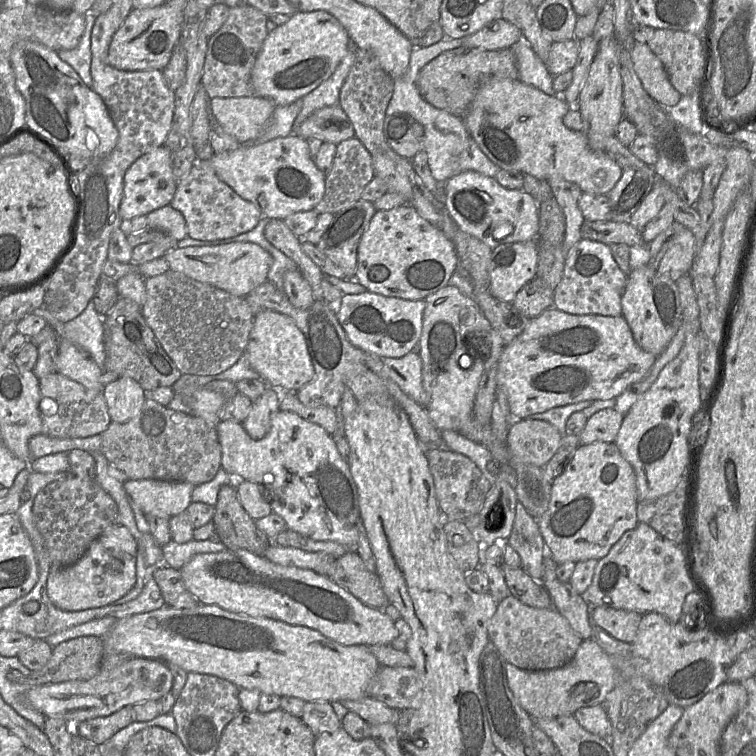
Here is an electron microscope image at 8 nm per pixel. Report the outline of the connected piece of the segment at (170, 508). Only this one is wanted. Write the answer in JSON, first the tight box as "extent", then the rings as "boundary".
{"extent":[123,479,195,517],"boundary":[[[153,479],[127,480],[123,487],[145,515],[173,517],[184,512],[191,504],[195,486],[188,482]]]}

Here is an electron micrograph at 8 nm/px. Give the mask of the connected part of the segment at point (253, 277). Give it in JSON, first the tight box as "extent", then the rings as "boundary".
{"extent":[163,242,272,297],"boundary":[[[231,242],[218,245],[177,247],[163,256],[170,270],[181,272],[202,283],[210,284],[232,295],[245,297],[267,281],[272,256],[258,244]]]}

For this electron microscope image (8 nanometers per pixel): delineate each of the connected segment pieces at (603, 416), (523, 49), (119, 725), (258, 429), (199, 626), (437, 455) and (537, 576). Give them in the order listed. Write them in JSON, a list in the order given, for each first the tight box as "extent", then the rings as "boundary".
[{"extent":[578,408,624,445],"boundary":[[[615,408],[599,410],[588,418],[587,423],[578,435],[580,445],[594,442],[615,442],[624,416]]]},{"extent":[511,39,556,96],"boundary":[[[522,39],[513,45],[511,50],[516,58],[518,79],[549,96],[556,95],[552,85],[554,76],[529,44]]]},{"extent":[75,706,133,746],"boundary":[[[127,706],[109,716],[80,722],[76,724],[75,729],[76,734],[100,746],[131,722],[133,722],[132,708]]]},{"extent":[242,386,280,440],"boundary":[[[267,386],[264,393],[252,402],[251,410],[242,425],[254,440],[262,439],[270,430],[272,418],[280,411],[274,388]]]},{"extent":[103,604,381,704],"boundary":[[[198,604],[189,609],[163,606],[158,610],[131,615],[117,620],[103,639],[108,653],[159,660],[177,665],[187,673],[228,680],[240,689],[258,690],[280,697],[291,696],[305,702],[327,701],[331,704],[369,696],[367,688],[381,666],[376,657],[366,650],[366,645],[341,645],[305,626],[230,612],[216,605]]]},{"extent":[426,449,491,520],"boundary":[[[426,449],[428,466],[433,477],[439,507],[448,520],[471,520],[481,509],[491,489],[490,482],[465,455],[451,450]]]},{"extent":[506,503,547,582],"boundary":[[[517,503],[513,527],[506,544],[511,546],[521,558],[521,568],[526,571],[534,580],[541,582],[544,567],[543,559],[547,555],[546,545],[538,527],[538,522],[525,509],[521,503]]]}]

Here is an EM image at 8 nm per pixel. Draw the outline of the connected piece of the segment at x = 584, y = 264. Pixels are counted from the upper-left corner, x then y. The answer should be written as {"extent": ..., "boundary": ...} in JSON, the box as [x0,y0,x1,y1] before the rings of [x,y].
{"extent":[554,238,627,316],"boundary":[[[582,238],[566,253],[561,281],[554,289],[554,307],[575,315],[622,316],[621,297],[627,283],[609,245]]]}

